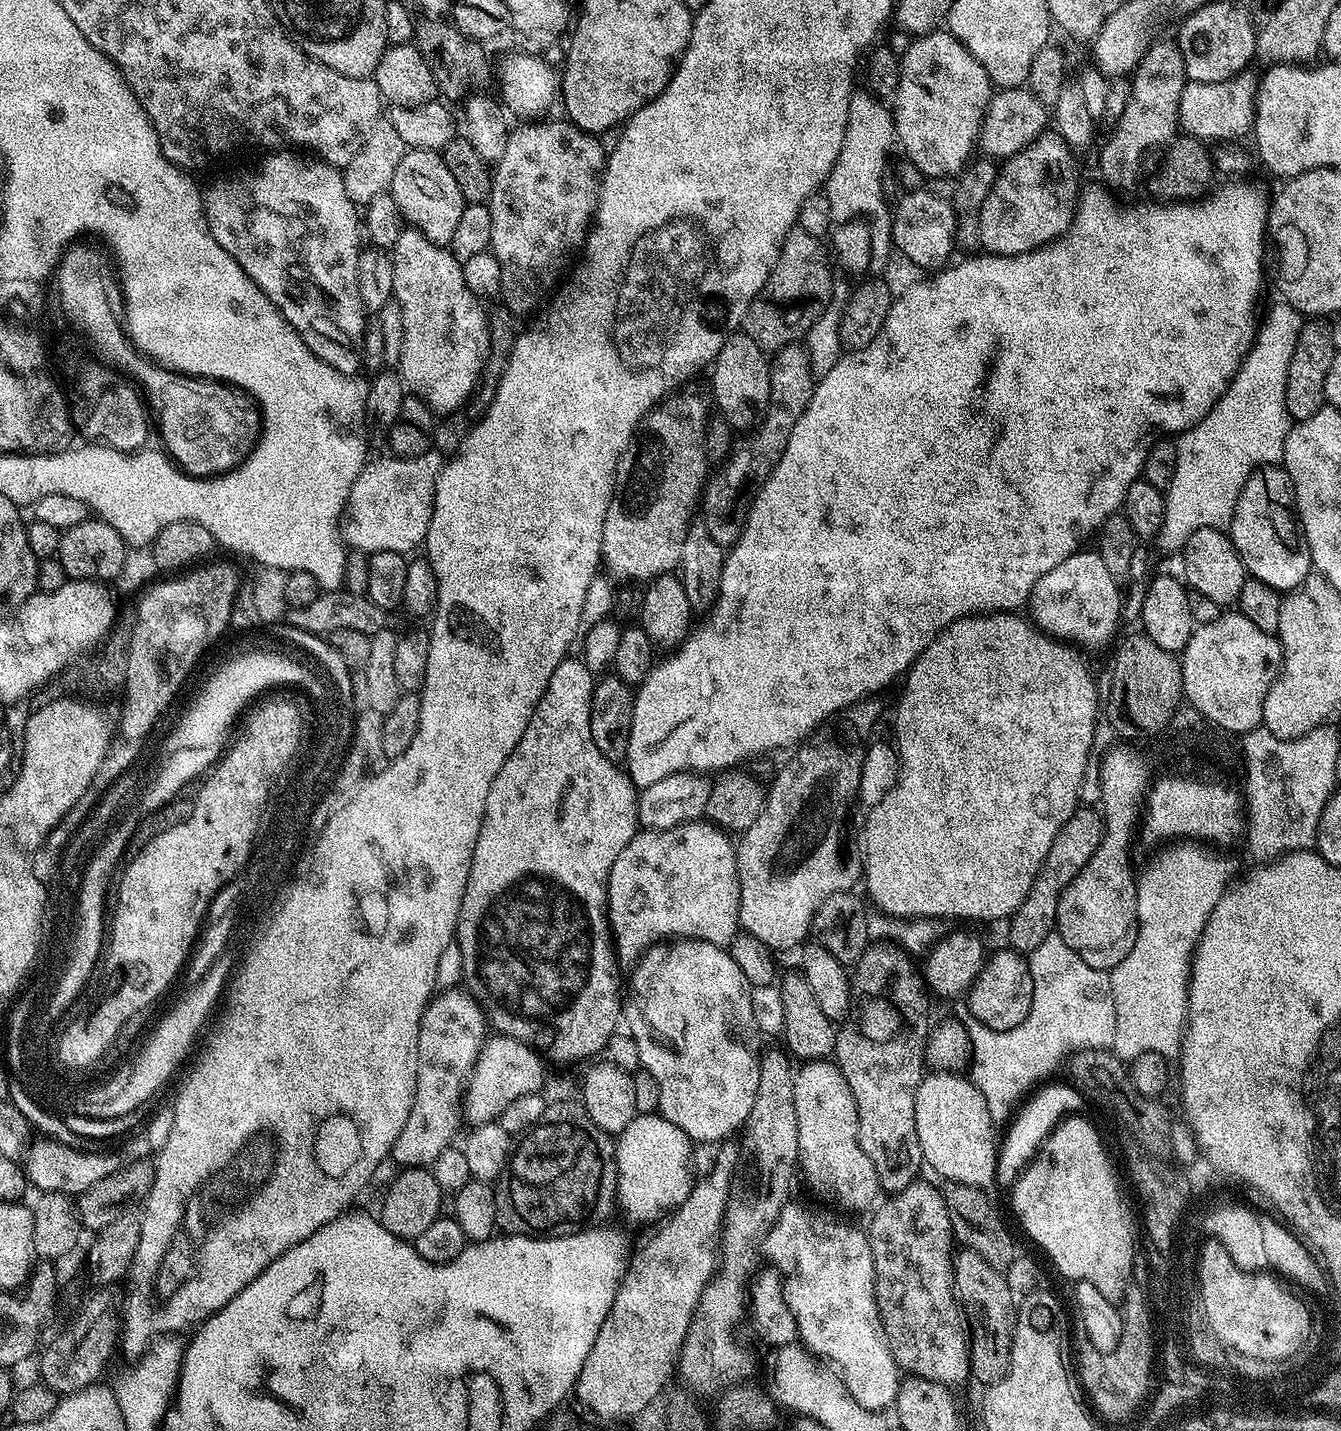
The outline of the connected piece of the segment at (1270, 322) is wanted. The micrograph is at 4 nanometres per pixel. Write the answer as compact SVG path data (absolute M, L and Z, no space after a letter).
M1279 303L1269 310L1265 320L1263 317L1251 347L1240 361L1236 377L1230 381L1216 405L1175 441L1176 465L1168 487L1163 489L1164 521L1154 537L1154 543L1164 552L1179 553L1194 530L1227 529L1250 474L1257 468L1279 465L1284 459L1284 443L1290 427L1286 410L1286 374L1290 370L1290 358L1294 358L1294 346L1298 346L1298 338L1306 327L1306 320L1291 304Z

